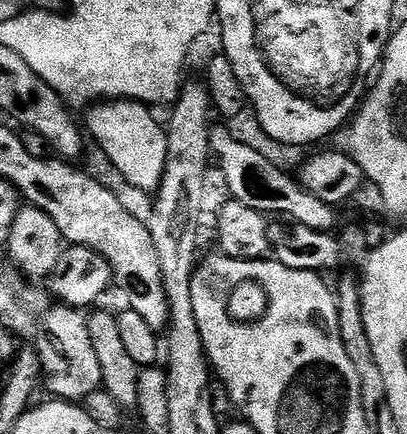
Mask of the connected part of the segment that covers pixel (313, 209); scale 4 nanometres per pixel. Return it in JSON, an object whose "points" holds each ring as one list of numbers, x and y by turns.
{"points":[[214,129,209,136,209,148,212,157,221,165,221,174,225,177,228,197,239,204,247,204,255,212,266,216,278,214,281,218,290,218,290,223,306,226,315,232,330,233,337,222,338,211,317,196,311,196,302,189,300,183,291,175,284,174,265,154,260,154,253,146,233,138,229,130]]}

